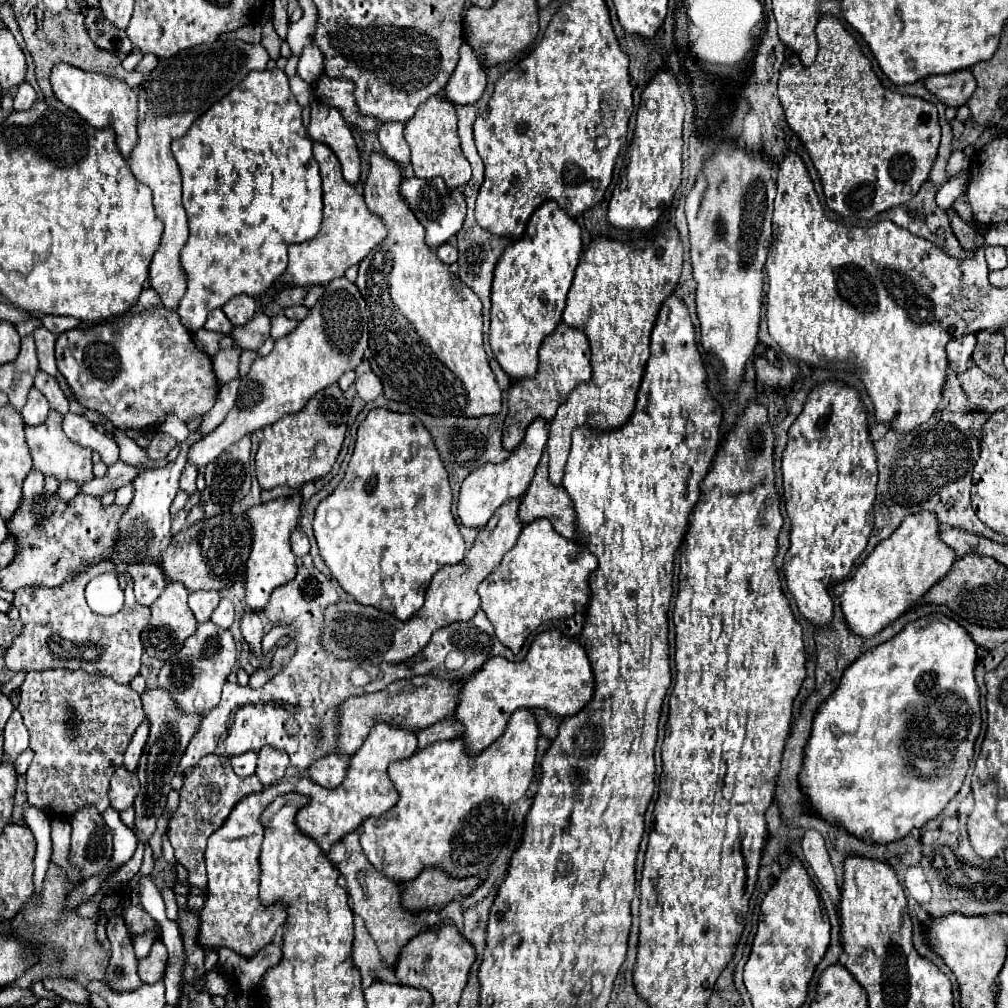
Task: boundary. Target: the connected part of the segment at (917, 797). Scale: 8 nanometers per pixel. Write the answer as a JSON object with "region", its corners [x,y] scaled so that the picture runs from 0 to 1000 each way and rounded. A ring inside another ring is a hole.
{"region":[[[925,608],[921,612],[915,612],[907,618],[901,618],[897,622],[897,626],[893,626],[891,630],[887,630],[887,634],[881,634],[879,638],[867,642],[867,646],[859,646],[859,650],[855,650],[855,654],[849,654],[835,670],[835,676],[831,680],[831,684],[813,699],[813,703],[808,709],[808,717],[806,717],[806,729],[804,735],[800,739],[800,747],[798,747],[798,763],[794,767],[794,779],[796,785],[800,789],[800,799],[806,801],[812,809],[815,809],[817,813],[835,818],[841,826],[849,828],[851,832],[857,832],[861,836],[885,836],[891,834],[895,830],[899,830],[905,822],[915,820],[919,814],[931,811],[935,807],[935,803],[944,795],[944,791],[950,787],[950,783],[954,781],[954,775],[958,771],[964,747],[966,747],[966,737],[968,731],[972,729],[972,688],[970,688],[970,680],[966,674],[966,662],[970,656],[970,642],[964,634],[964,630],[960,626],[956,626],[956,622],[952,618],[948,618],[946,614],[935,610],[935,608]],[[931,743],[933,749],[933,775],[925,773],[917,773],[917,771],[909,771],[905,769],[907,759],[911,753],[915,751],[925,751],[923,747]]]}

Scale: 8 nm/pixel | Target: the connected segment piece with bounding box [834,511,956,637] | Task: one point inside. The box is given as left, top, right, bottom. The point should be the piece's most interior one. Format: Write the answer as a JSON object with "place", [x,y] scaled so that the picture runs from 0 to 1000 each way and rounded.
{"place":[896,563]}

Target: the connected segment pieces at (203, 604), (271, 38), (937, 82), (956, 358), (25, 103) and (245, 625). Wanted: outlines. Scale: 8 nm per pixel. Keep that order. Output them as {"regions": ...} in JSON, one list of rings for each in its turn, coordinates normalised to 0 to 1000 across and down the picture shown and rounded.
{"regions":[[[[196,586],[196,588],[188,588],[188,592],[187,592],[187,600],[198,618],[208,614],[208,610],[210,610],[212,602],[216,602],[216,598],[218,598],[216,586]]],[[[266,21],[260,25],[260,45],[264,47],[268,59],[276,59],[278,57],[278,45],[280,45],[280,39],[276,37],[276,33],[272,31],[272,25]]],[[[946,70],[940,74],[923,74],[917,78],[917,84],[923,92],[927,92],[937,104],[952,106],[960,100],[960,96],[968,88],[968,78],[962,70]]],[[[954,332],[954,334],[948,334],[944,336],[940,342],[938,342],[938,350],[940,350],[940,360],[942,360],[942,366],[948,368],[948,370],[956,370],[960,366],[960,360],[964,356],[964,350],[966,350],[966,344],[968,344],[968,332]]],[[[22,82],[16,90],[16,96],[14,96],[14,110],[26,110],[32,106],[32,102],[36,100],[36,90],[30,82]]],[[[242,608],[238,614],[238,626],[242,636],[248,640],[248,644],[258,650],[258,636],[262,630],[262,618],[256,608]]]]}

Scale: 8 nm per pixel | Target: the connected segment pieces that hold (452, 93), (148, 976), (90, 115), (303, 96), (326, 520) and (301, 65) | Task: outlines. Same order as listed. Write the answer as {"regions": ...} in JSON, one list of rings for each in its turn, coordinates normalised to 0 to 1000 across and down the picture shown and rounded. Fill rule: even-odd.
{"regions":[[[[464,41],[456,47],[454,64],[442,84],[442,96],[454,104],[470,104],[482,88],[482,64],[480,59],[466,47]]],[[[155,934],[149,941],[149,947],[139,951],[137,953],[137,965],[139,965],[139,971],[143,975],[155,975],[163,969],[163,963],[165,963],[165,951],[167,951],[167,945],[165,945],[165,939],[161,934]]],[[[60,63],[52,68],[50,82],[54,88],[54,94],[69,108],[73,108],[83,120],[87,120],[91,126],[111,126],[115,130],[115,142],[119,152],[127,158],[129,150],[135,146],[135,122],[137,122],[137,110],[135,110],[135,92],[119,78],[105,76],[99,72],[85,72],[77,66]]],[[[294,73],[292,76],[286,78],[288,80],[288,90],[292,92],[292,96],[296,98],[296,102],[302,106],[302,104],[308,104],[310,100],[310,86],[304,84],[300,78]]],[[[383,404],[369,406],[355,424],[353,443],[341,475],[313,505],[312,531],[317,553],[325,561],[329,572],[351,596],[369,600],[375,606],[383,606],[393,614],[403,616],[417,606],[421,586],[431,568],[460,555],[460,535],[446,503],[448,487],[444,469],[423,424],[411,412],[391,410]]],[[[312,43],[304,45],[298,61],[296,61],[296,74],[304,80],[304,82],[312,82],[312,78],[315,78],[315,74],[321,72],[321,55],[315,47],[312,47]]]]}

